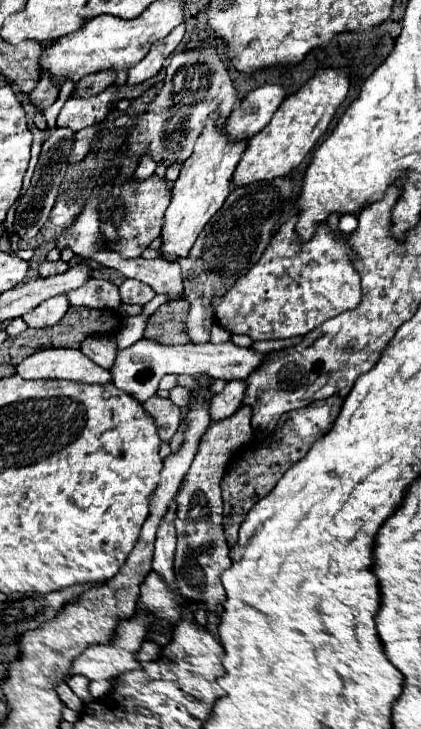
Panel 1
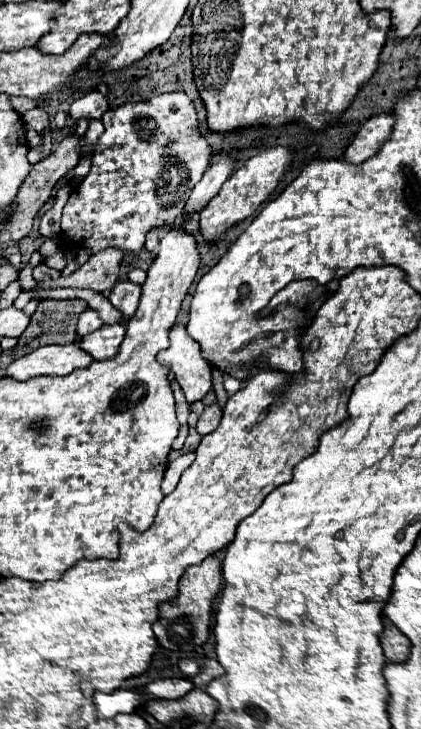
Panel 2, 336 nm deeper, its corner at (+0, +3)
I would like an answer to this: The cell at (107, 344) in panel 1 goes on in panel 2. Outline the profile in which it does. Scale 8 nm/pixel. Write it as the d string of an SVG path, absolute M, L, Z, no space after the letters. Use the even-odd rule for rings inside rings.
M89 307L79 315L79 325L77 325L77 333L79 333L79 337L83 337L83 335L87 335L87 333L93 333L93 331L97 331L99 327L103 325L103 321L99 319L99 315L97 315L97 311L91 311Z

